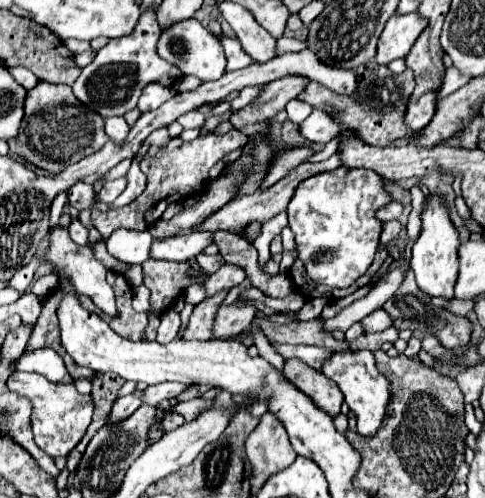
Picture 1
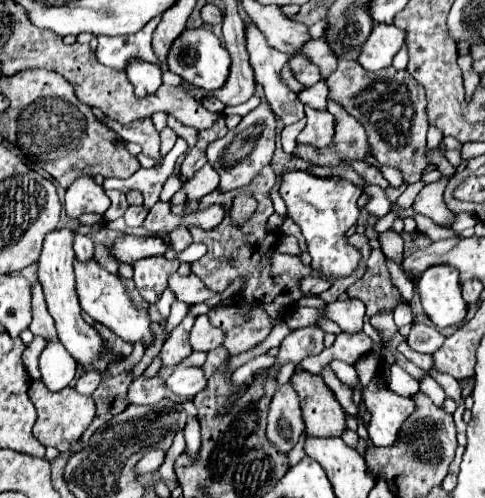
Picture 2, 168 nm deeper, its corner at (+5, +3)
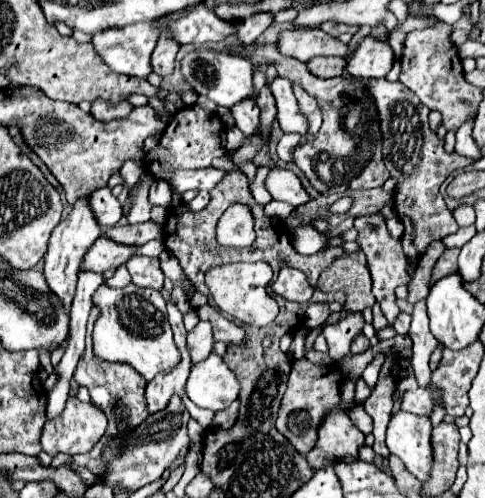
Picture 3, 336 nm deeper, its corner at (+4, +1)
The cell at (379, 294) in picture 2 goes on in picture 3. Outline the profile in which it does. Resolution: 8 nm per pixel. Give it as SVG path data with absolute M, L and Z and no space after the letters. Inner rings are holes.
M362 250L344 252L344 256L336 258L326 270L322 270L318 288L322 292L342 290L346 294L348 312L362 312L366 306L374 304L372 280Z

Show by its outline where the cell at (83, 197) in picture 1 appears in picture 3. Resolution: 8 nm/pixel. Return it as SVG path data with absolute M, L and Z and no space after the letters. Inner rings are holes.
M98 188L90 194L90 206L100 226L110 228L122 218L122 204L116 196L112 196L110 188Z

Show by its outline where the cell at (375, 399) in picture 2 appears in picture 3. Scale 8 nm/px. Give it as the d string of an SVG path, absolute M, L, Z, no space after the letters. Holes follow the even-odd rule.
M406 412L392 414L386 432L386 446L404 462L408 472L412 472L420 482L426 482L426 478L430 478L432 466L430 440L432 440L430 418Z

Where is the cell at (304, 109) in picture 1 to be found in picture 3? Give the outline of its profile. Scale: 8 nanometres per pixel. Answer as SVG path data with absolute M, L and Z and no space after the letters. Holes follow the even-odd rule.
M276 78L274 82L270 82L270 88L272 88L272 94L276 98L276 106L278 106L276 118L280 122L282 132L292 132L292 134L304 136L308 130L308 122L306 122L306 116L298 110L290 80Z

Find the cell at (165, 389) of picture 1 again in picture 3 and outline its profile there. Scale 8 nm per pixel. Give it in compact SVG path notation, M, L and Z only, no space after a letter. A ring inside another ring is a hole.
M212 352L210 358L192 366L186 382L186 394L196 406L218 412L238 398L240 382L224 364L222 356Z

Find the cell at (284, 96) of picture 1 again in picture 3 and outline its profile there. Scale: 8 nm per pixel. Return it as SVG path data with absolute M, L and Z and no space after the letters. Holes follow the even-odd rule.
M312 58L308 62L308 70L318 76L318 78L334 78L344 74L344 64L346 60L342 58Z

